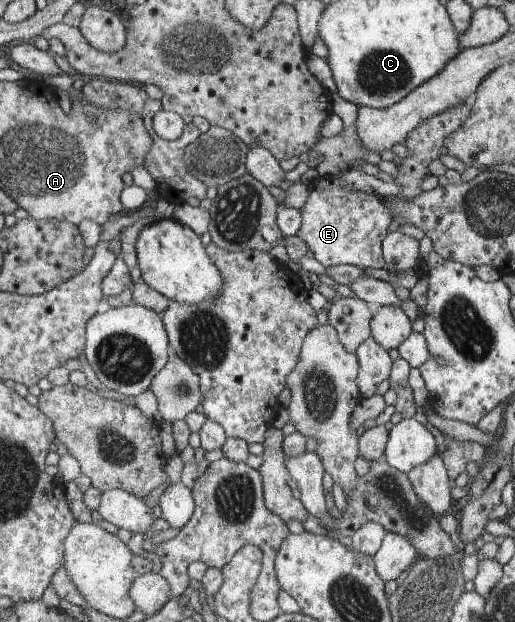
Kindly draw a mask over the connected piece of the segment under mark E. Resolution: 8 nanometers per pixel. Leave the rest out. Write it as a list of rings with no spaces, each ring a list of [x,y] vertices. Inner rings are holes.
[[[323,176],[309,186],[307,203],[299,209],[303,225],[301,237],[314,258],[324,267],[354,265],[361,269],[384,269],[384,242],[390,233],[393,213],[382,198],[346,187],[337,176]]]

